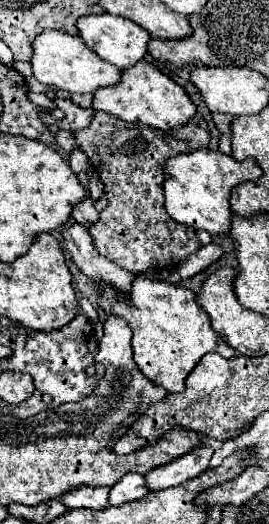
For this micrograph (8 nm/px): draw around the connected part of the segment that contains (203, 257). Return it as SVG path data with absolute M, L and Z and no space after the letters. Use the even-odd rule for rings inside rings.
M209 243L205 247L201 247L197 253L193 253L191 257L187 257L181 265L179 265L179 275L181 279L191 279L197 273L201 273L203 269L207 269L211 263L215 263L219 257L223 255L223 249L215 243Z

